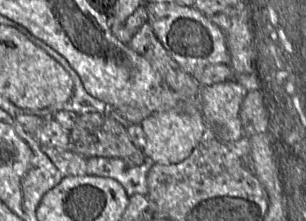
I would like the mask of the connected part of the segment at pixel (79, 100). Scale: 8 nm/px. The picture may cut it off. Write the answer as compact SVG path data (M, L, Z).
M72 69L68 70L73 81L73 94L71 98L64 103L53 104L47 108L37 110L26 110L24 114L31 114L42 117L44 119L53 117L58 111L72 111L78 115L87 113L104 113L109 112L109 106L101 100L92 97L84 89L78 74Z

